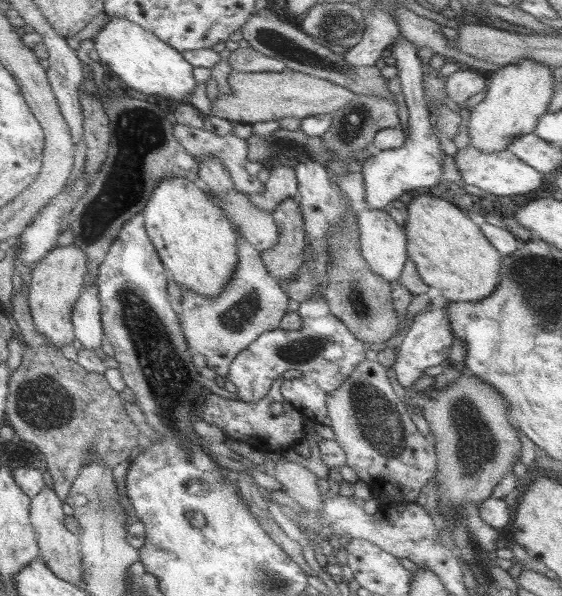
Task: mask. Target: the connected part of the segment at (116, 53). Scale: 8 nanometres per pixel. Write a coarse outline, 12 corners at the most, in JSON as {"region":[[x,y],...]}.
{"region":[[119,16],[93,42],[133,91],[189,103],[194,67]]}

